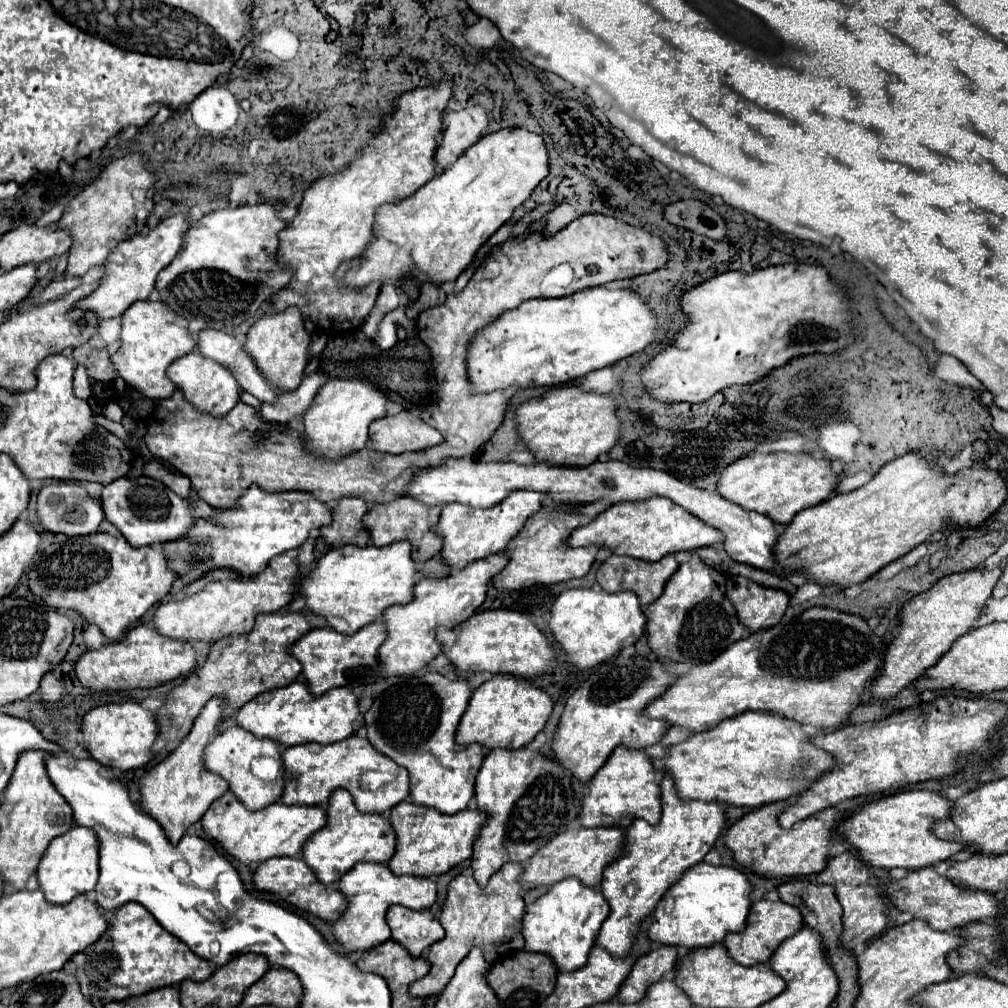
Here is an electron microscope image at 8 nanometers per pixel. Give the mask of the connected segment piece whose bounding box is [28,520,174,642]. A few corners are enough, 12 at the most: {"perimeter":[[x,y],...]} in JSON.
{"perimeter":[[108,522],[40,550],[30,590],[116,642],[174,582]]}

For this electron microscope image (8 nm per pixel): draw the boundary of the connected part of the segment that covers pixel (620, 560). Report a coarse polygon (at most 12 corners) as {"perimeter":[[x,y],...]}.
{"perimeter":[[612,554],[596,572],[606,592],[652,604],[678,570],[672,554],[644,562]]}

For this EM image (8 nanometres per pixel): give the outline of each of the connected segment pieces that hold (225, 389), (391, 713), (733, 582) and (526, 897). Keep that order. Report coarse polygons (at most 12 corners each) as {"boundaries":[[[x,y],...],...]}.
{"boundaries":[[[190,352],[166,376],[194,410],[226,416],[238,398],[232,372]],[[398,676],[364,714],[410,774],[410,800],[454,814],[482,746],[454,742],[472,688]],[[734,576],[726,596],[750,632],[776,626],[790,602],[782,590]],[[508,862],[480,888],[448,884],[446,936],[410,996],[440,994],[480,948],[486,964],[518,952],[524,910],[548,886],[522,890]]]}

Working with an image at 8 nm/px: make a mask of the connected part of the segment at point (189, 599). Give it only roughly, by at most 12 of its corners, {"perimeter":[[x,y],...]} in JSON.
{"perimeter":[[286,554],[242,578],[218,568],[160,604],[158,634],[216,642],[292,600]]}

